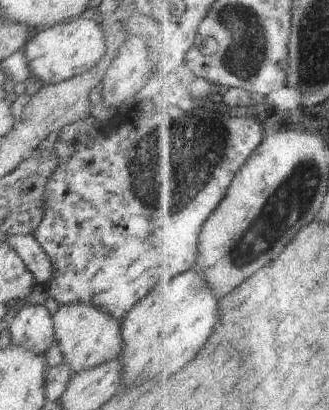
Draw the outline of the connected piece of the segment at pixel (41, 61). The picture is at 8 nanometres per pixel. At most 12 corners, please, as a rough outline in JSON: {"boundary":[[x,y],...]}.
{"boundary":[[99,18],[63,21],[24,46],[30,77],[60,83],[97,67]]}

